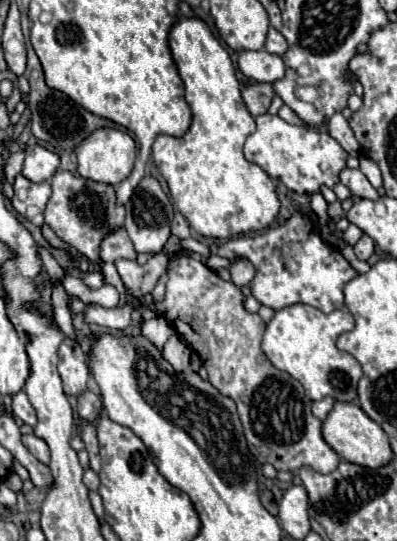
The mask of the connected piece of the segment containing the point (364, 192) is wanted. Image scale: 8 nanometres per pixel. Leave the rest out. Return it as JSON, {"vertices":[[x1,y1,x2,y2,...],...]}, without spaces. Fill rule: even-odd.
{"vertices":[[345,168,341,170,339,174,339,182,345,184,353,196,359,196,359,198,369,198,369,200,377,200,379,194,377,190,369,184,369,180,361,174,361,170,351,170,351,168]]}

